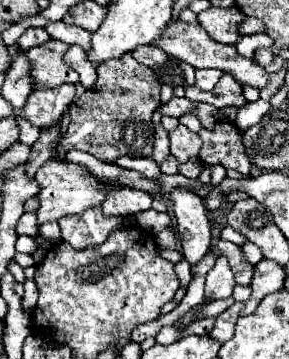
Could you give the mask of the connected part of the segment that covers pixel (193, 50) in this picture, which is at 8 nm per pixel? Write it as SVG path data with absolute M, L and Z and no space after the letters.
M176 20L176 22L170 22L162 34L162 38L158 42L154 42L154 46L162 48L168 56L172 58L180 58L188 64L192 64L194 68L216 68L216 70L222 70L222 72L228 72L234 76L236 82L240 82L242 86L252 86L252 88L264 88L268 86L270 82L270 72L258 68L250 58L244 58L236 52L234 46L222 46L222 44L216 44L204 30L202 26L194 26L194 24L186 24L182 20Z

